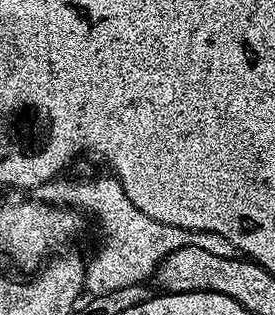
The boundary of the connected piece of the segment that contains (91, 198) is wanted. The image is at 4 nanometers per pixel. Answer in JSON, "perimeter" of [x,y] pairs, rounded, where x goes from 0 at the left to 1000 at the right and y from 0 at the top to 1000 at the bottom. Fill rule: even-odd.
{"perimeter":[[[411,556],[342,562],[331,575],[291,568],[276,587],[225,587],[225,654],[280,663],[356,698],[371,724],[371,784],[313,848],[309,927],[327,943],[385,943],[393,924],[436,924],[436,911],[509,905],[556,883],[575,838],[625,797],[655,784],[742,784],[767,810],[855,813],[847,771],[815,746],[709,740],[687,727],[633,721],[553,695],[451,606],[444,578]]]}

